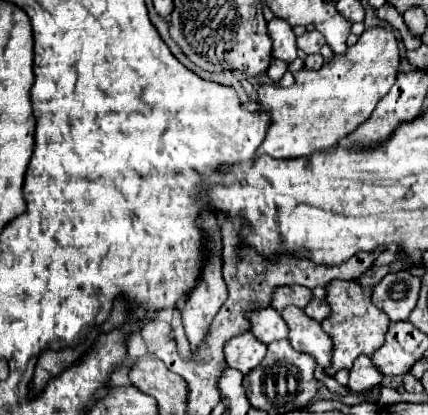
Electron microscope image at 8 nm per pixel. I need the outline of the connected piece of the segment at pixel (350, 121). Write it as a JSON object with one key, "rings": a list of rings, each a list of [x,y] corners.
{"rings":[[[376,25],[368,27],[344,55],[334,55],[318,71],[302,69],[294,73],[296,83],[290,89],[276,83],[262,85],[258,89],[258,103],[260,109],[272,115],[272,123],[256,155],[264,153],[278,159],[292,159],[334,147],[372,115],[378,101],[394,85],[398,69],[400,41],[392,29]]]}

